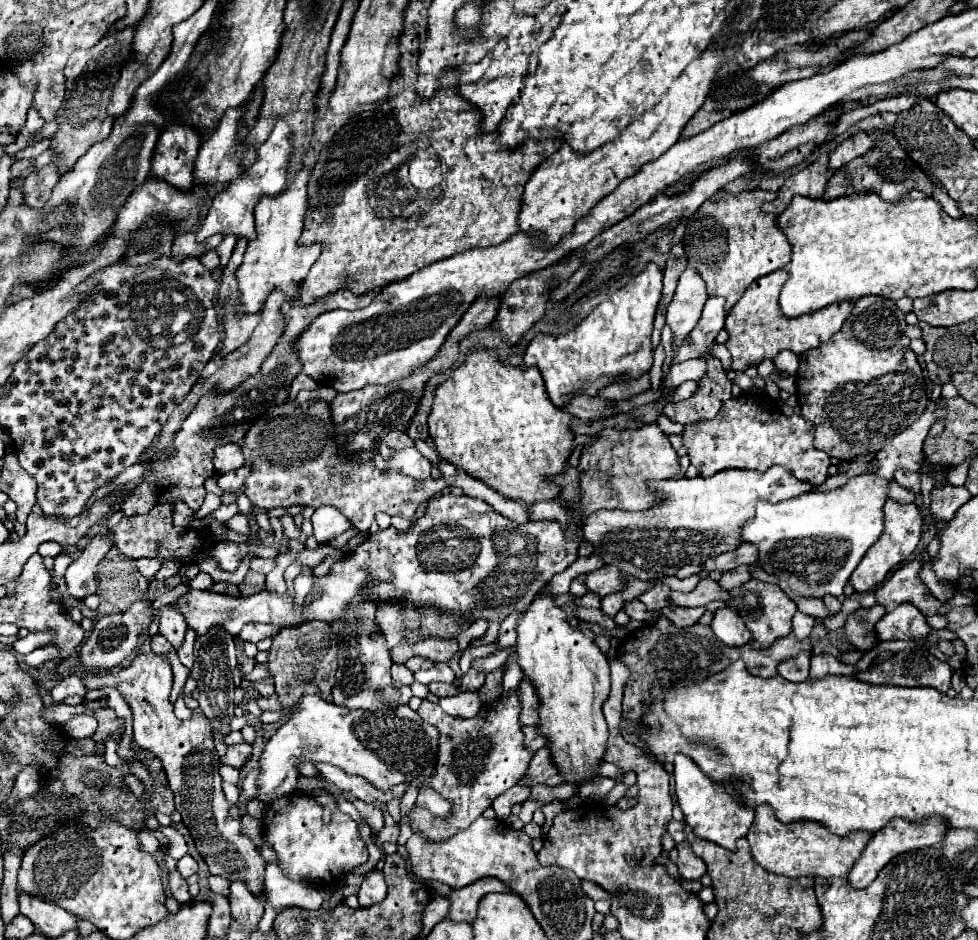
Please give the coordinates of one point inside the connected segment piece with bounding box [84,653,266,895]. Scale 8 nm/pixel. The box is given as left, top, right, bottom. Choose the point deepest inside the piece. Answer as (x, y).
(186, 748)

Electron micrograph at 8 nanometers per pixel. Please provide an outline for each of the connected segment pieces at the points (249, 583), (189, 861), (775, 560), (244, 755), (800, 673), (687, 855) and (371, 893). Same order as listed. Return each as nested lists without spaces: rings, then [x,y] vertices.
[[[248,573],[244,583],[238,585],[238,589],[242,595],[252,595],[252,593],[258,593],[264,589],[264,581],[266,581],[266,577],[262,573]]]
[[[184,855],[178,861],[178,871],[180,871],[182,877],[190,877],[190,875],[194,875],[198,871],[198,865],[196,865],[196,861],[190,855]]]
[[[862,473],[832,491],[804,493],[780,503],[760,501],[756,517],[742,529],[742,539],[760,549],[756,565],[788,581],[796,593],[808,597],[824,597],[830,593],[840,597],[852,571],[884,531],[882,509],[888,483],[872,473]]]
[[[246,742],[230,745],[228,751],[226,751],[226,755],[220,757],[220,763],[230,765],[230,767],[236,767],[236,769],[242,769],[249,761],[251,755],[252,747]]]
[[[800,653],[796,659],[780,663],[778,675],[782,675],[788,681],[804,681],[808,679],[808,667],[810,667],[810,653]]]
[[[678,843],[678,871],[684,879],[700,879],[706,873],[706,863],[694,855],[694,851],[690,849],[690,843]]]
[[[372,869],[364,875],[364,881],[358,891],[358,901],[360,907],[370,907],[380,903],[386,897],[386,883],[384,883],[384,873],[378,869]]]

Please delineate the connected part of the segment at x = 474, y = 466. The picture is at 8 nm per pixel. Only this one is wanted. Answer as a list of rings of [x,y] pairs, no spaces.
[[[472,349],[468,353],[466,363],[452,371],[452,377],[436,389],[434,407],[428,417],[430,437],[444,461],[456,465],[470,477],[480,479],[500,495],[522,503],[538,503],[558,497],[560,487],[552,477],[560,475],[568,465],[574,441],[570,423],[572,415],[556,409],[548,399],[544,379],[536,367],[518,369],[504,365],[496,359],[492,349]]]

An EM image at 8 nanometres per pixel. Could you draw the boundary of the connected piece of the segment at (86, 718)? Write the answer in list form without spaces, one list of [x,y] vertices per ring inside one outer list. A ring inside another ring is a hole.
[[[78,715],[78,717],[72,717],[68,721],[68,729],[72,731],[72,735],[78,735],[80,739],[82,737],[90,737],[96,731],[96,717],[94,715]]]

